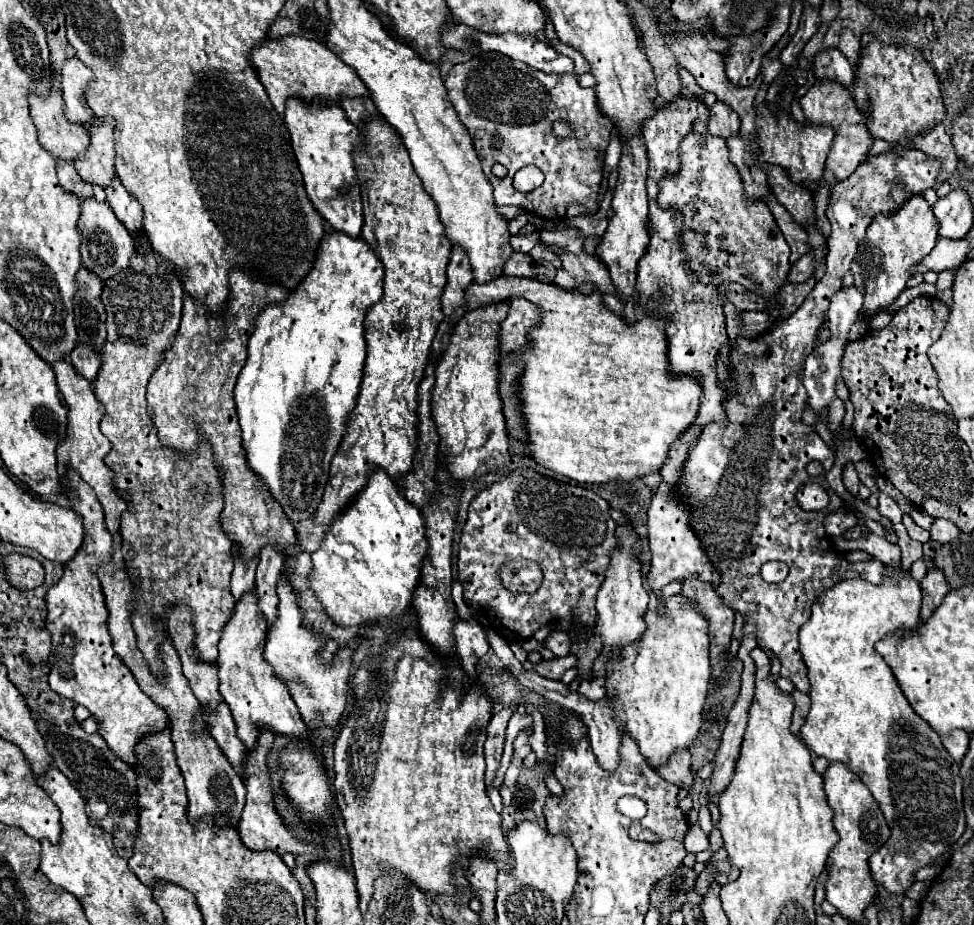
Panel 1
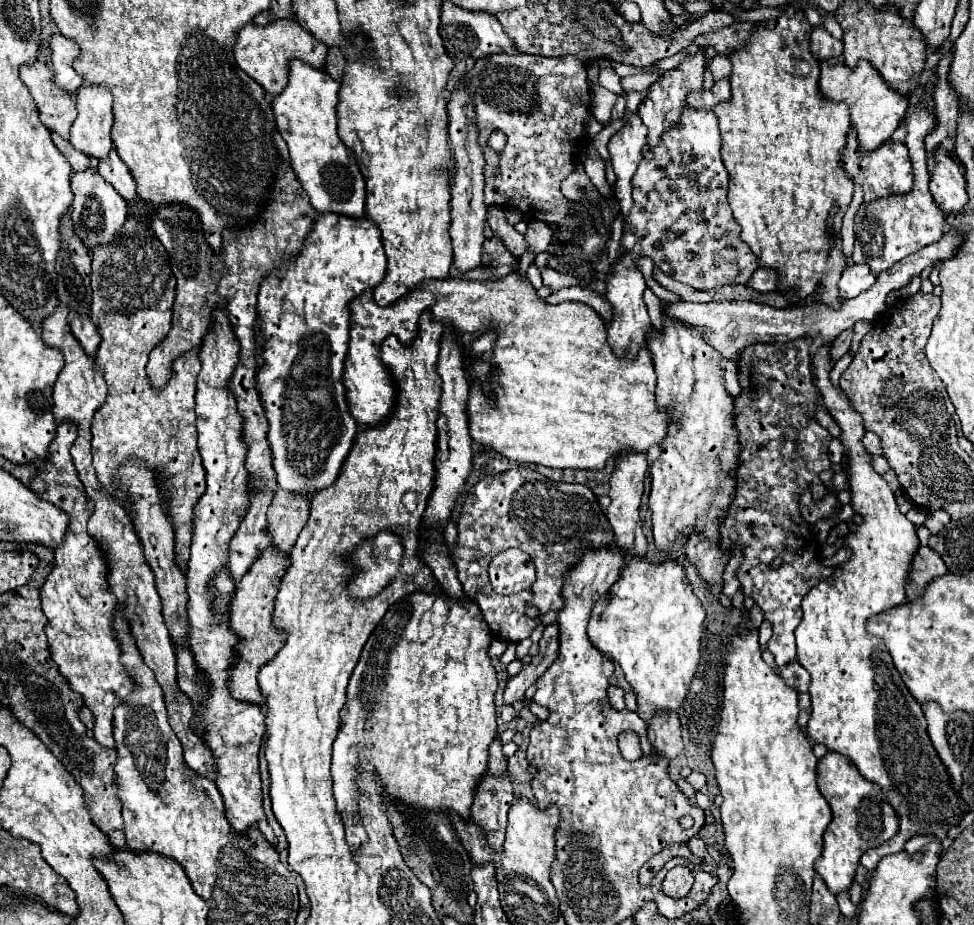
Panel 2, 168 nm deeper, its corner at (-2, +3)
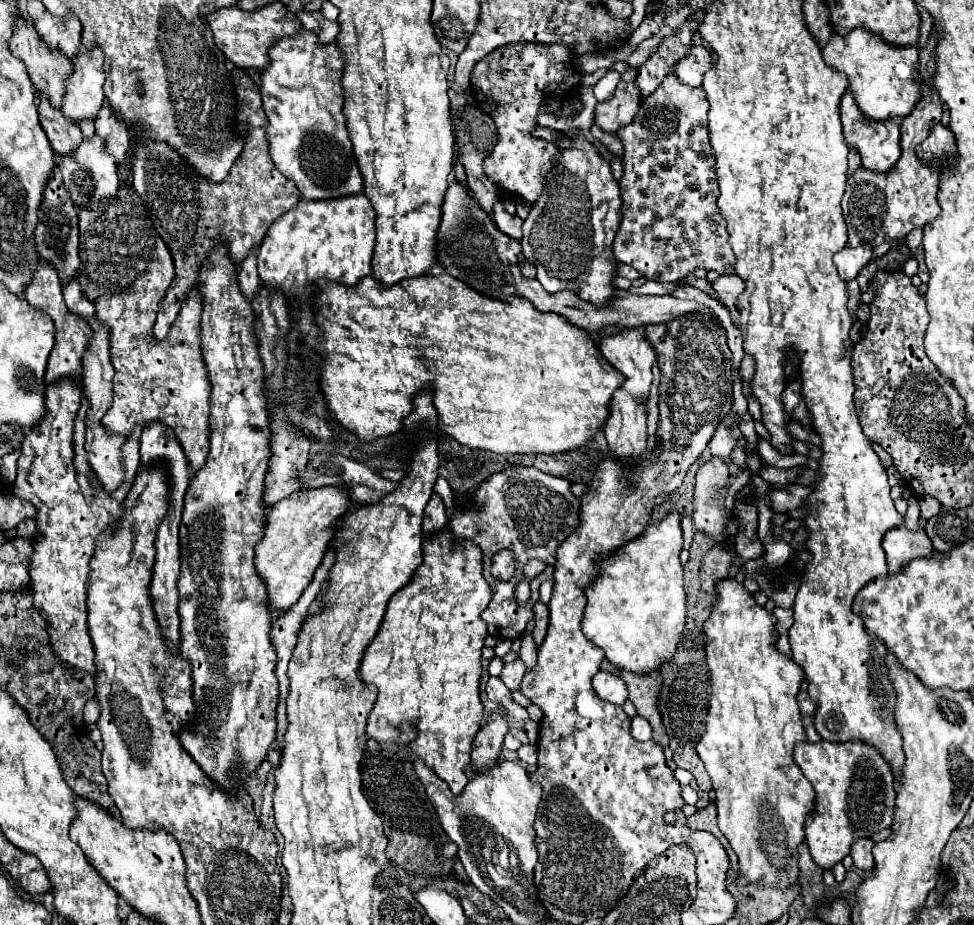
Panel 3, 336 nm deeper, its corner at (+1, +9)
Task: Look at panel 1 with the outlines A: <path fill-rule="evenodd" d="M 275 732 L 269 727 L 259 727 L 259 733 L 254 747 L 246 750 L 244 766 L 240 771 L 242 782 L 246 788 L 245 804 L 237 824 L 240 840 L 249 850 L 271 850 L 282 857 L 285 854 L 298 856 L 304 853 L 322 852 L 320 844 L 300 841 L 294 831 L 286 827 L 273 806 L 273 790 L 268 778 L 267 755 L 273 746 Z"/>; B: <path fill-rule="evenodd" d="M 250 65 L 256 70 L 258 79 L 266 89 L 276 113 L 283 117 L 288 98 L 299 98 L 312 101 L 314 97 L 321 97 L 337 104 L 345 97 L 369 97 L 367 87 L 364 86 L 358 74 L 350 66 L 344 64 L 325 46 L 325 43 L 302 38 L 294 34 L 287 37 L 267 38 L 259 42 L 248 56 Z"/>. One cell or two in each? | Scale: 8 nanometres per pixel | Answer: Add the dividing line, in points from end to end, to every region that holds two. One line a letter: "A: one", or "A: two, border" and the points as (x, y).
A: one
B: one

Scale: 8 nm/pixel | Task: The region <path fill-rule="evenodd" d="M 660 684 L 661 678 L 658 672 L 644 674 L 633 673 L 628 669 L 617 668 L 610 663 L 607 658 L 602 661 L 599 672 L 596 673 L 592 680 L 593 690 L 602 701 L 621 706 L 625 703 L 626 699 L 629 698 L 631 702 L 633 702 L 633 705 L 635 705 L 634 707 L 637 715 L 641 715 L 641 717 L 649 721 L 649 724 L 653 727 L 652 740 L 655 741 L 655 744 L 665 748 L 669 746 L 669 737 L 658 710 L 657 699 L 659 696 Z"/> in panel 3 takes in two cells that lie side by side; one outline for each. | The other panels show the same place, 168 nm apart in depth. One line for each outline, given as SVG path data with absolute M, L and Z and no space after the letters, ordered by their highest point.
M607 658L602 661L600 670L617 675L625 681L628 698L635 705L637 715L641 715L653 727L652 740L662 748L668 747L669 737L663 725L661 714L659 714L657 703L661 684L660 673L633 673L628 669L617 668Z
M599 670L593 677L592 687L595 694L605 702L621 706L628 699L628 689L622 678L612 673Z

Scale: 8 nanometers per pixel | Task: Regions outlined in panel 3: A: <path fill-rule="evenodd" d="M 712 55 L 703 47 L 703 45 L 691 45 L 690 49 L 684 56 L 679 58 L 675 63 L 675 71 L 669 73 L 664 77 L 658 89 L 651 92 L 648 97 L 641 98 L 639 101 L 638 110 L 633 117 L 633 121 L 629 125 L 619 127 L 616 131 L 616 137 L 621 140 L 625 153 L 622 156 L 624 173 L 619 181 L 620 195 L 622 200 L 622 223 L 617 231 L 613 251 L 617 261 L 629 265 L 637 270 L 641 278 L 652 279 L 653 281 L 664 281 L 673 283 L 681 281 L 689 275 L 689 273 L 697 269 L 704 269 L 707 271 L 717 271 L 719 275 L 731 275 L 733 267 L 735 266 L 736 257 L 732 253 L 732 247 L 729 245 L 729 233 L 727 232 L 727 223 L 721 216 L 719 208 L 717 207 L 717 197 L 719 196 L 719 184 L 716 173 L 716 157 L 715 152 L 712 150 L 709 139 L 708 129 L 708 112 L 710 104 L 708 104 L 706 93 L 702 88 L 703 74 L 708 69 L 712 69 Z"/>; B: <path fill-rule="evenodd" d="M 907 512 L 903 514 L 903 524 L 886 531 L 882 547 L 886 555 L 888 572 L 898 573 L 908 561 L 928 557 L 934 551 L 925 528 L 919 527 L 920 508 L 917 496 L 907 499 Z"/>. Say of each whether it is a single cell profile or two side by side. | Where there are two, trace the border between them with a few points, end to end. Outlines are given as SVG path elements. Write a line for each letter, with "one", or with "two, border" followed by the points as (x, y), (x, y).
A: two, border (674, 72), (683, 82), (690, 86), (701, 87)
B: one

